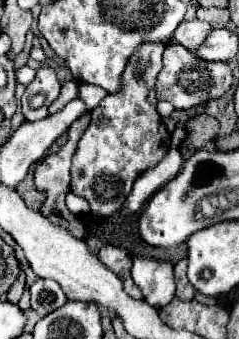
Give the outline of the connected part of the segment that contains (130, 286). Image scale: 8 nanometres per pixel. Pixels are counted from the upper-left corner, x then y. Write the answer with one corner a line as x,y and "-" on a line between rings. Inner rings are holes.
105,244
105,246
97,252
97,256
99,256
99,260
101,260
107,268
111,268
111,270
123,280
125,292
127,292
131,298
143,300
141,290
135,286
135,282
133,282
133,278
131,278
133,260
131,260
131,256
129,256
125,250
115,248
115,246
111,246
111,244

